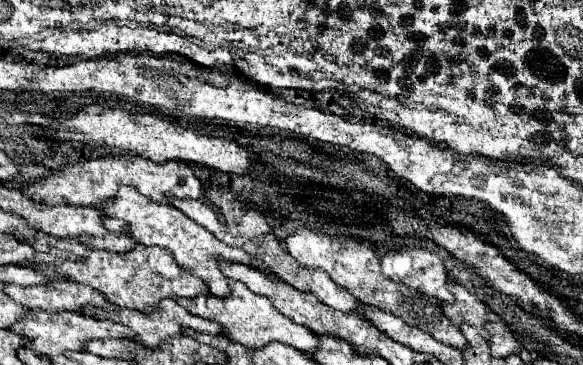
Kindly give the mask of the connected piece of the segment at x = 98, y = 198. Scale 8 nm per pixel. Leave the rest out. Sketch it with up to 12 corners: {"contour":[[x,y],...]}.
{"contour":[[101,157],[55,171],[23,193],[47,205],[97,207],[127,183],[155,203],[205,201],[175,161]]}

